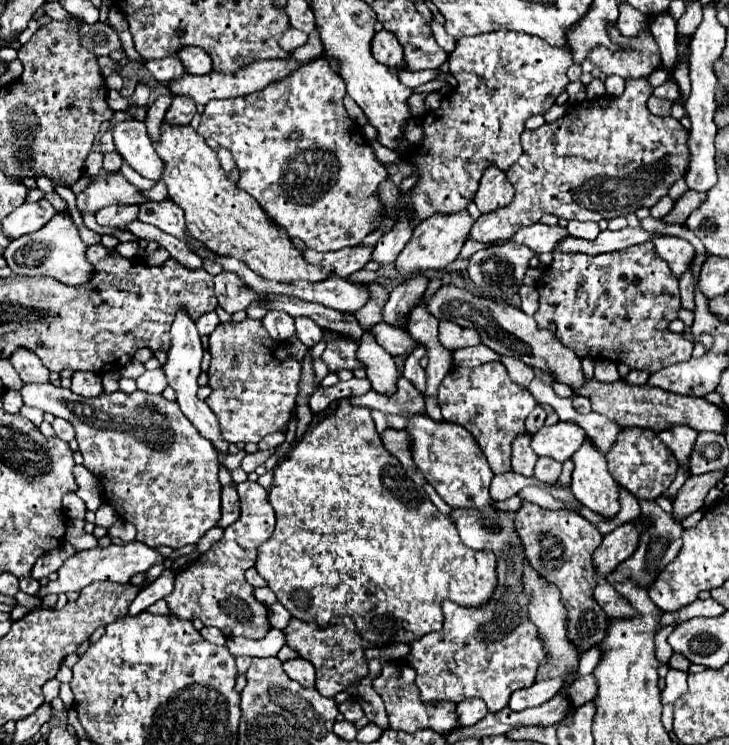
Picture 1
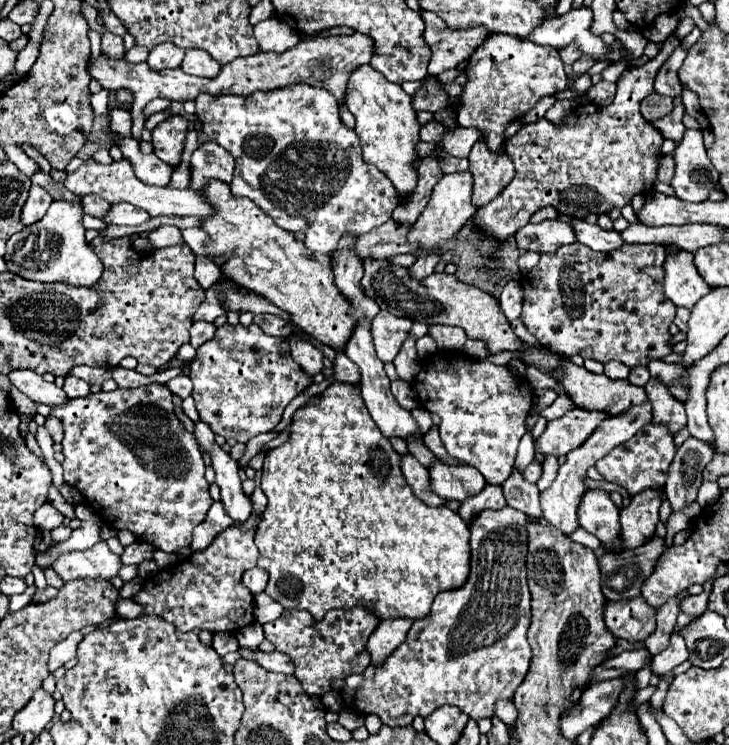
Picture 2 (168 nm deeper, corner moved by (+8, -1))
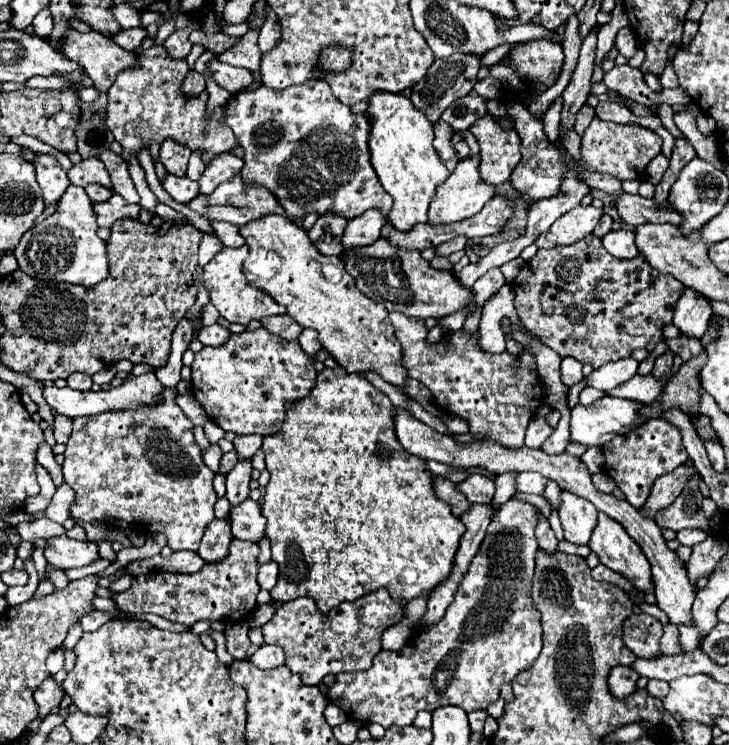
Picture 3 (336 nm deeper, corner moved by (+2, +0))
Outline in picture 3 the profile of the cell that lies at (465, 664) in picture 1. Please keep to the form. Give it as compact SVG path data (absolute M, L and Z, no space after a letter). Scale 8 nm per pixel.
M509 499L501 505L445 617L437 625L413 635L403 649L379 651L367 671L335 675L335 683L327 687L329 703L337 705L349 719L379 723L385 729L391 725L411 725L419 711L435 711L443 705L457 705L465 711L487 709L487 705L499 697L499 687L511 683L519 671L529 669L541 653L543 631L539 611L531 601L531 579L537 553L535 527L539 517L541 511L535 505L519 499Z

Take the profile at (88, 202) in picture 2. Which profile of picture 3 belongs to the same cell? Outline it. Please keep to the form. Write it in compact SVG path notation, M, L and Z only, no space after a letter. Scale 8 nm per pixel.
M93 183L93 185L85 187L85 191L87 191L87 195L89 195L89 199L91 199L91 201L105 201L105 199L109 199L109 197L113 195L113 191L111 191L111 189L101 187L101 185L97 185L97 183Z

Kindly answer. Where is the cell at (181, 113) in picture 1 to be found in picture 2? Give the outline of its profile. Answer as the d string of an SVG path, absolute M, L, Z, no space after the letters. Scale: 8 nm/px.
M173 114L167 120L163 120L159 126L153 130L153 146L155 154L171 164L177 166L181 160L181 152L185 146L185 134L187 134L187 118L181 114Z

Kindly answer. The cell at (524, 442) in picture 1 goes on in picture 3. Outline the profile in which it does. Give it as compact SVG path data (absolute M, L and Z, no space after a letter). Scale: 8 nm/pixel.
M545 517L539 519L539 525L535 529L535 537L537 537L537 543L539 543L539 549L545 551L545 553L553 553L557 551L557 539L549 527L549 521Z

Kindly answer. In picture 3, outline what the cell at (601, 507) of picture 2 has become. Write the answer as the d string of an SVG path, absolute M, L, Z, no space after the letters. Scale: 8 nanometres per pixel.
M599 513L599 523L591 535L589 541L589 549L599 557L599 561L609 567L611 571L623 575L625 579L629 579L633 583L633 589L637 593L645 595L645 603L653 605L655 603L655 595L653 595L653 583L651 583L651 565L647 561L647 557L643 555L641 547L627 535L627 531L623 527L619 527L617 521L609 519L605 513Z

